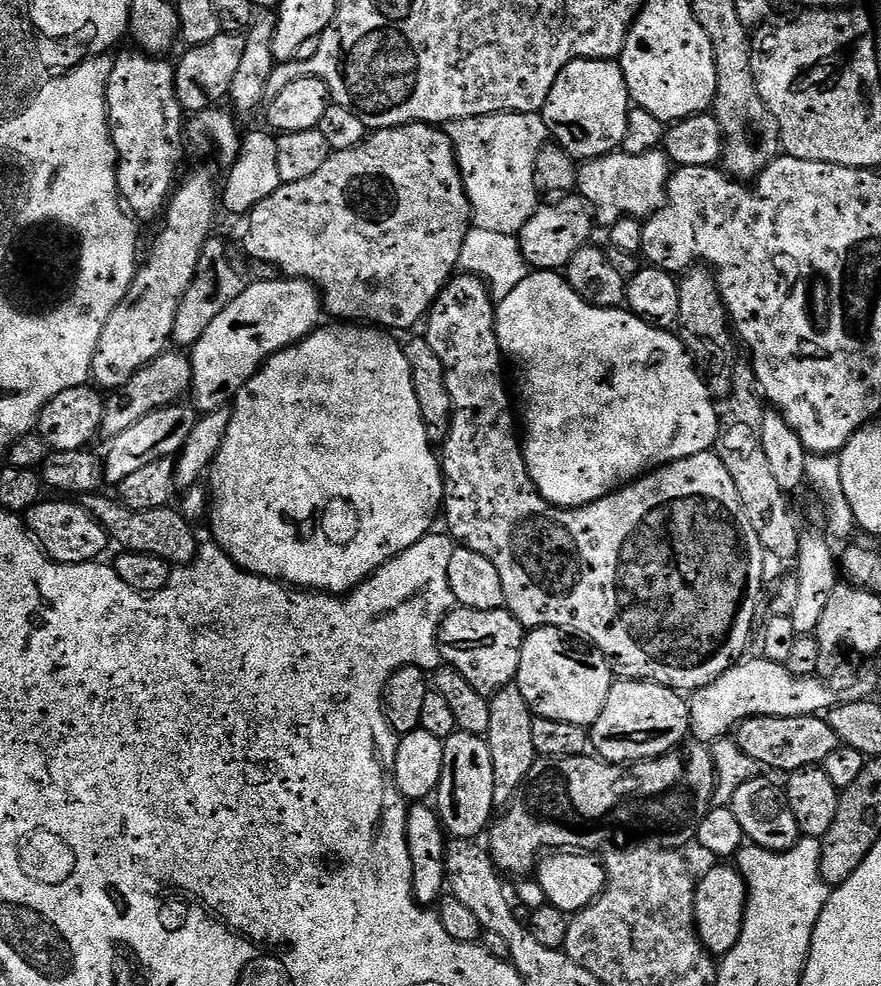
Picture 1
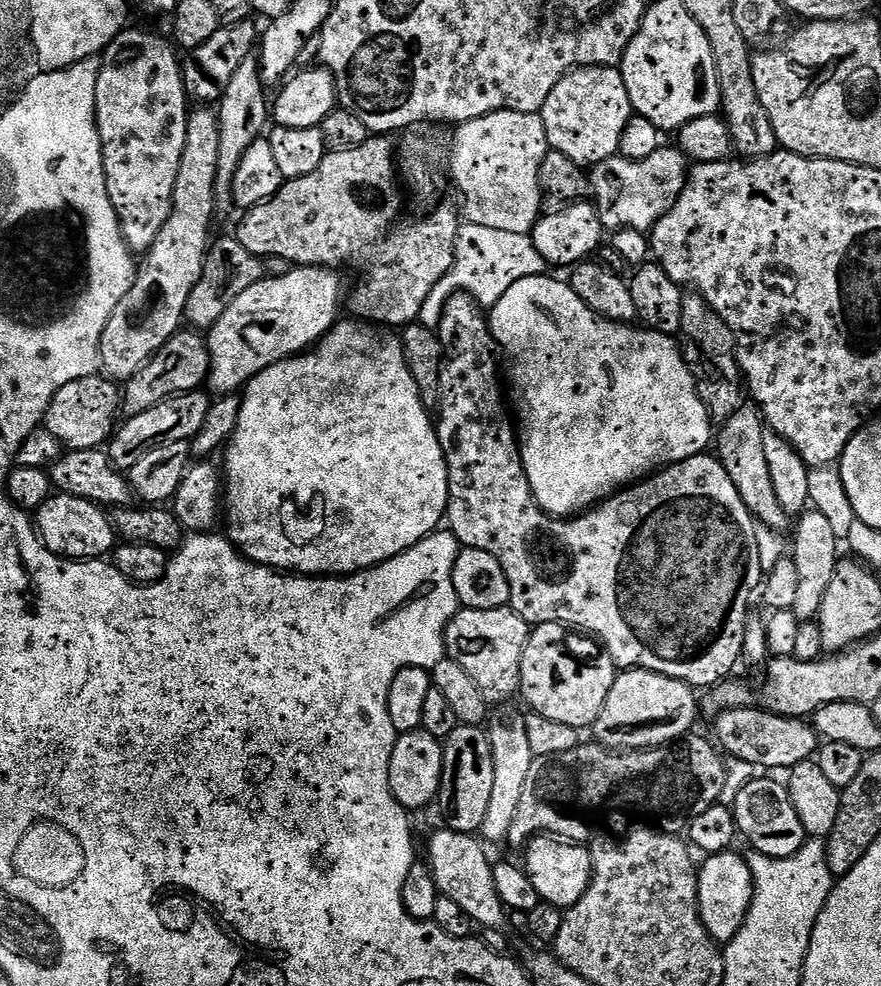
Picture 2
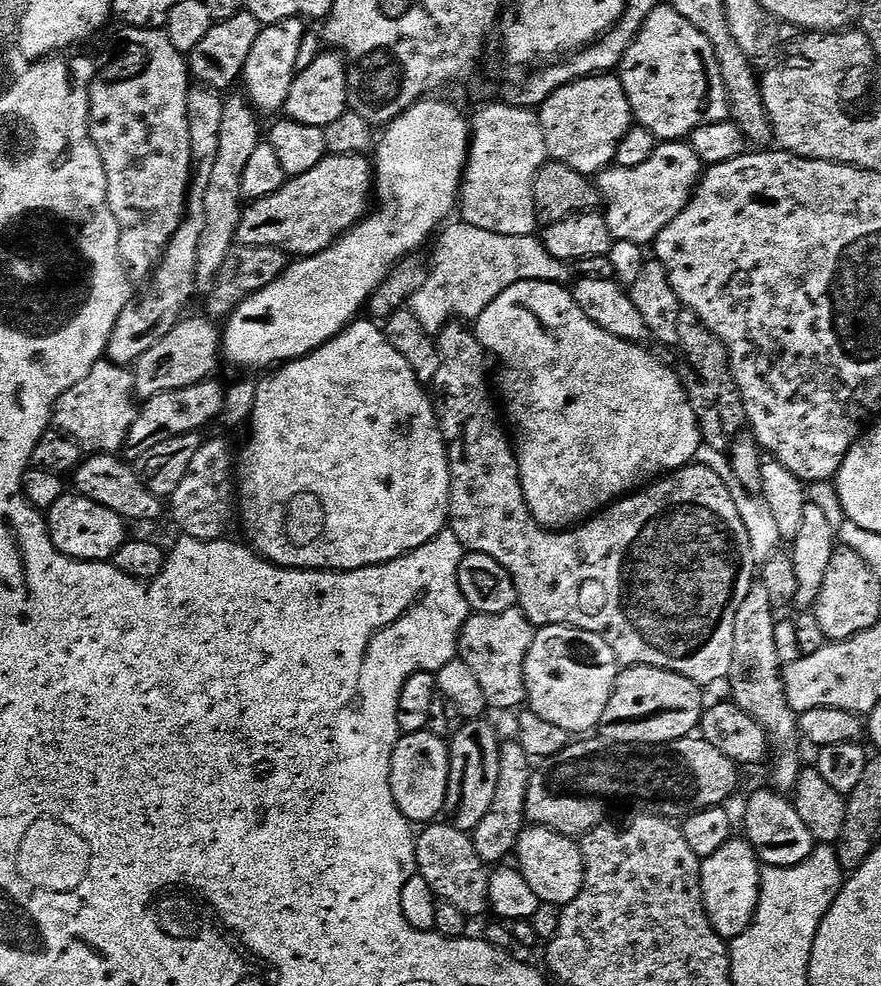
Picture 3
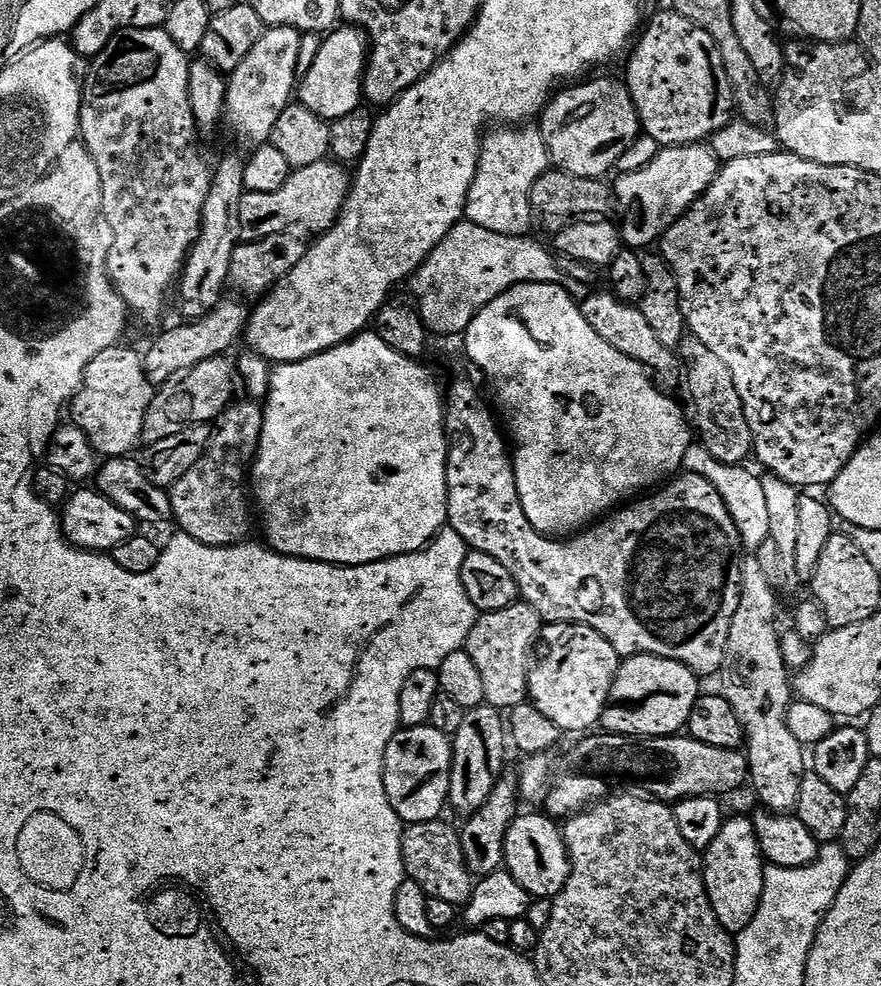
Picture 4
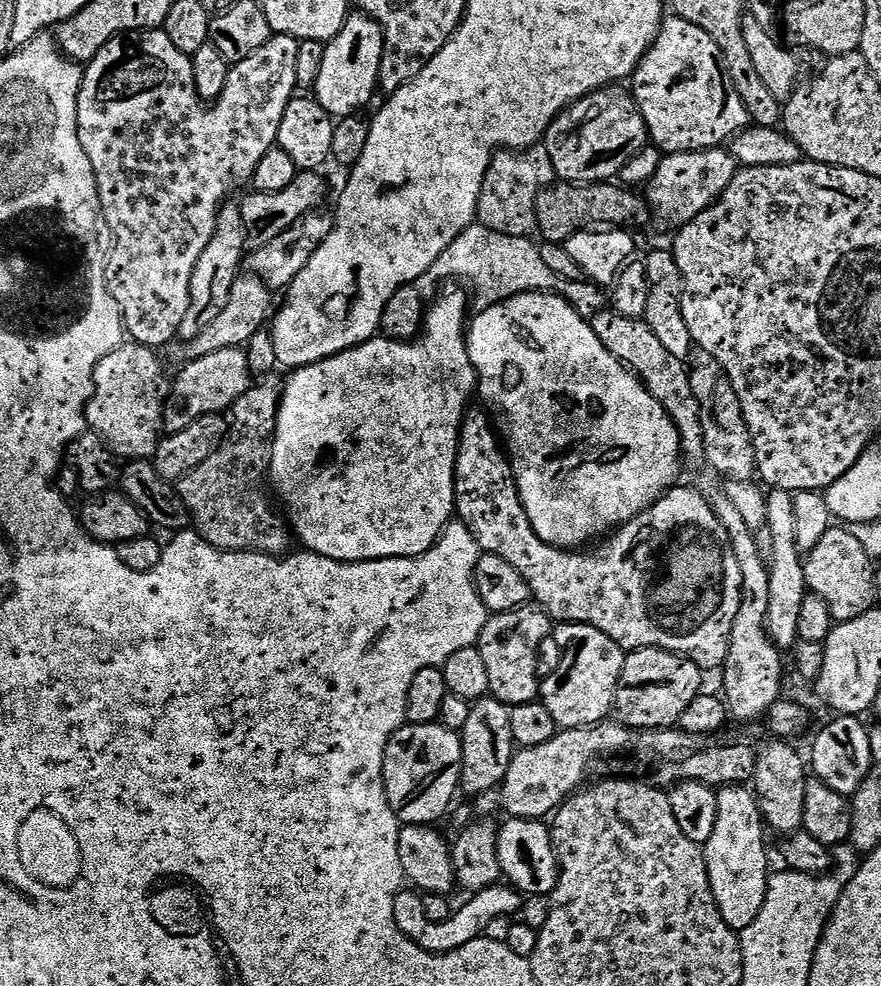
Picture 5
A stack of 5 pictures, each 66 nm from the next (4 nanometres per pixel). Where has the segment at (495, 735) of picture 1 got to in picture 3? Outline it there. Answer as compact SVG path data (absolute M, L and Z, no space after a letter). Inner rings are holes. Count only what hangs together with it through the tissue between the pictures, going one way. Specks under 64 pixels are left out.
M518 742L501 743L500 761L498 762L498 790L494 790L494 802L490 802L490 810L482 822L470 835L478 850L478 858L482 858L489 866L499 865L513 855L520 833L526 827L526 790L530 786L530 778L534 767L533 761L522 750Z

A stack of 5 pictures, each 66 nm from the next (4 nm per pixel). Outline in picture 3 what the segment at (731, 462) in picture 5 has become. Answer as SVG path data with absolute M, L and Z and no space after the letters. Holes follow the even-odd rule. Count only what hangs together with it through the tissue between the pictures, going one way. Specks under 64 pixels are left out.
M681 311L678 322L678 348L684 351L696 381L687 385L686 391L696 416L700 419L700 435L703 443L724 450L746 428L744 403L732 373L732 361L728 359L728 346L700 321L695 312Z

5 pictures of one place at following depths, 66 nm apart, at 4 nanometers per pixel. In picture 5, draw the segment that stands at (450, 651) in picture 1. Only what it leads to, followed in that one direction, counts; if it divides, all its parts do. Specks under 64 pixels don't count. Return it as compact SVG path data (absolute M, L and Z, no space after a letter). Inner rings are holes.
M532 602L509 612L489 615L478 647L486 662L486 671L490 677L488 690L492 697L509 706L531 704L539 697L542 683L540 647L547 636L549 639L553 628L552 617Z

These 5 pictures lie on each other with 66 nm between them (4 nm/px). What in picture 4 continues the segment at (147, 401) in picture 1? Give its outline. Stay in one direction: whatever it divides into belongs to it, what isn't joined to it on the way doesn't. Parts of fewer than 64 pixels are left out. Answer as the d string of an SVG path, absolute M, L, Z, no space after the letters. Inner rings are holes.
M221 299L220 305L201 320L181 323L181 328L164 332L143 353L144 365L154 386L163 386L174 378L174 374L188 372L198 362L206 362L215 356L225 355L236 344L236 339L245 335L250 308L240 300Z

